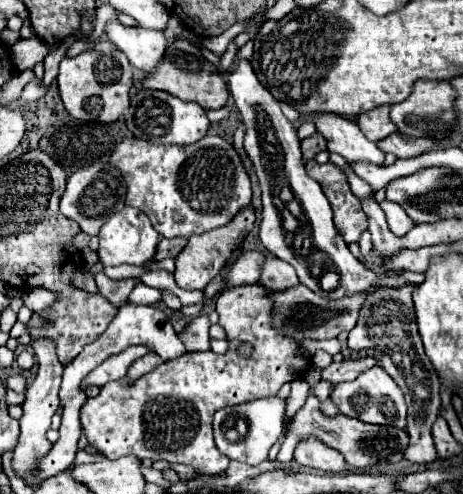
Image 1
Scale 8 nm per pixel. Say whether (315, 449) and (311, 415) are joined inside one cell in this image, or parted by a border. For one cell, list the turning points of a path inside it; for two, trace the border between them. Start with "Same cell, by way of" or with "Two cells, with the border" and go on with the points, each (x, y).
Two cells, with the border (294, 459), (295, 447), (300, 442), (308, 438), (317, 438), (326, 446), (336, 449), (340, 454), (343, 454), (345, 461), (350, 466)

